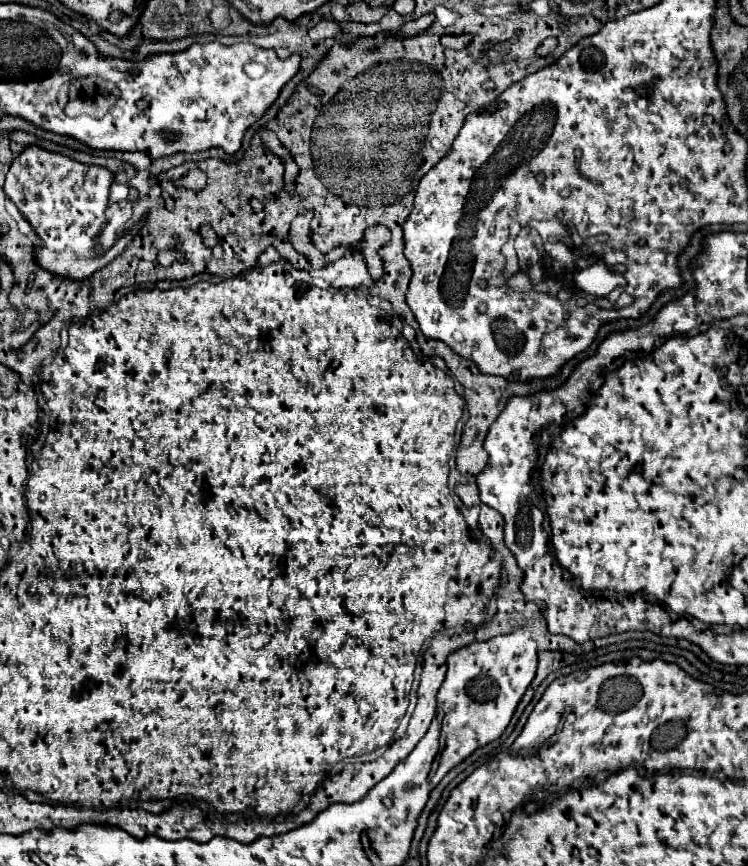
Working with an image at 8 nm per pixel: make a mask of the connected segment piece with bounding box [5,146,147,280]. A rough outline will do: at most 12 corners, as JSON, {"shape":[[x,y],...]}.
{"shape":[[41,146],[5,194],[39,236],[35,262],[85,280],[147,216],[97,254],[115,174]]}

